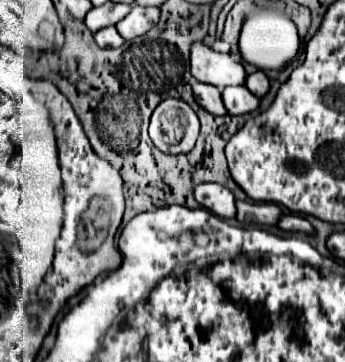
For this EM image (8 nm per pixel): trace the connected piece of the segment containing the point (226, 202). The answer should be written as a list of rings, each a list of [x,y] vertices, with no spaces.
[[[210,182],[200,184],[200,186],[196,186],[194,196],[206,210],[210,210],[212,214],[216,214],[220,218],[228,220],[228,218],[236,216],[234,194],[220,184],[210,184]]]

